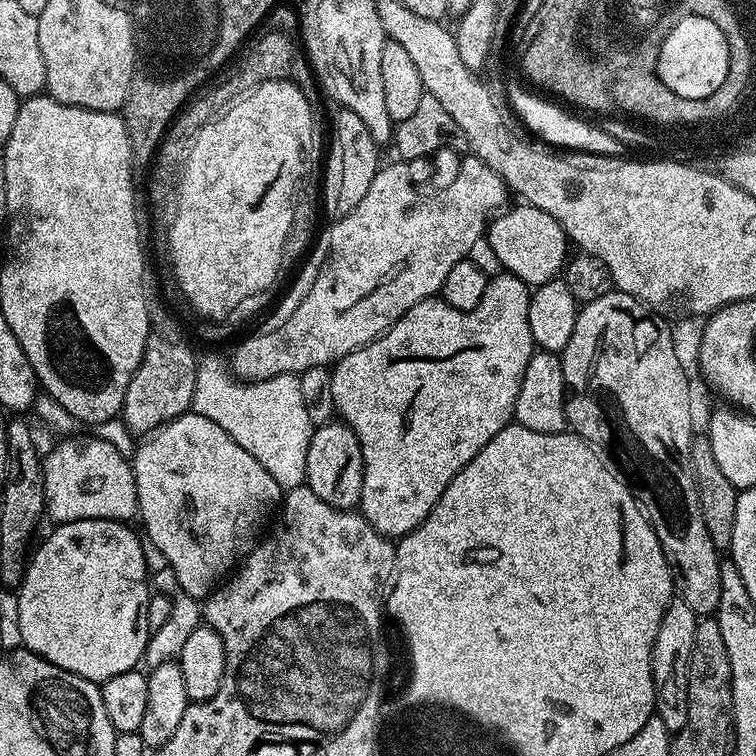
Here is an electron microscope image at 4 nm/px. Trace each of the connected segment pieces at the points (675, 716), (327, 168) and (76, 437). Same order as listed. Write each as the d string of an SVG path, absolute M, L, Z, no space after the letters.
M679 598L673 599L672 605L662 618L662 626L658 626L658 638L654 638L652 651L652 677L656 687L655 715L662 718L666 730L675 734L686 726L690 714L690 698L688 697L688 675L694 650L694 630L696 629L697 614L686 606Z
M340 108L332 120L332 149L326 152L326 163L322 168L322 212L332 220L342 218L362 202L366 190L370 190L370 182L374 182L376 173L381 167L382 159L374 138L370 138L370 130L358 114L348 108Z
M72 434L42 460L44 469L44 503L47 519L56 524L75 520L118 520L128 522L137 515L136 474L129 457L98 434Z

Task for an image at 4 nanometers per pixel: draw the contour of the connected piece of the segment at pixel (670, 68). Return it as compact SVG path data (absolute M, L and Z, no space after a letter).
M683 16L659 43L660 53L654 60L654 66L676 92L683 93L684 96L704 96L705 93L712 92L724 78L724 69L727 68L727 44L721 39L720 32L716 32L711 20Z

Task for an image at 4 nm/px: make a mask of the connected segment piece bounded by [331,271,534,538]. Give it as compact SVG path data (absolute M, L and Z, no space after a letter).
M501 271L500 276L493 275L486 286L486 294L482 294L482 302L474 306L474 310L463 312L450 306L442 298L429 298L418 302L400 320L395 320L377 340L371 340L366 346L356 348L350 354L337 360L332 373L332 393L334 406L339 419L349 424L362 446L364 459L364 481L360 495L359 511L364 519L374 526L382 535L389 538L399 538L412 532L421 522L428 517L430 510L442 498L446 486L457 476L462 469L494 438L494 434L502 431L507 424L513 423L518 402L518 390L522 386L522 374L526 374L526 366L530 362L534 345L530 334L530 295L529 285L523 284L517 276L512 276L506 271Z

